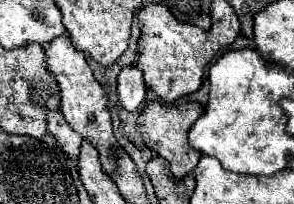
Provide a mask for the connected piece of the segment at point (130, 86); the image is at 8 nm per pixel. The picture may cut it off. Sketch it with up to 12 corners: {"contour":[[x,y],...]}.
{"contour":[[135,66],[117,76],[121,108],[135,112],[145,100],[143,72]]}

